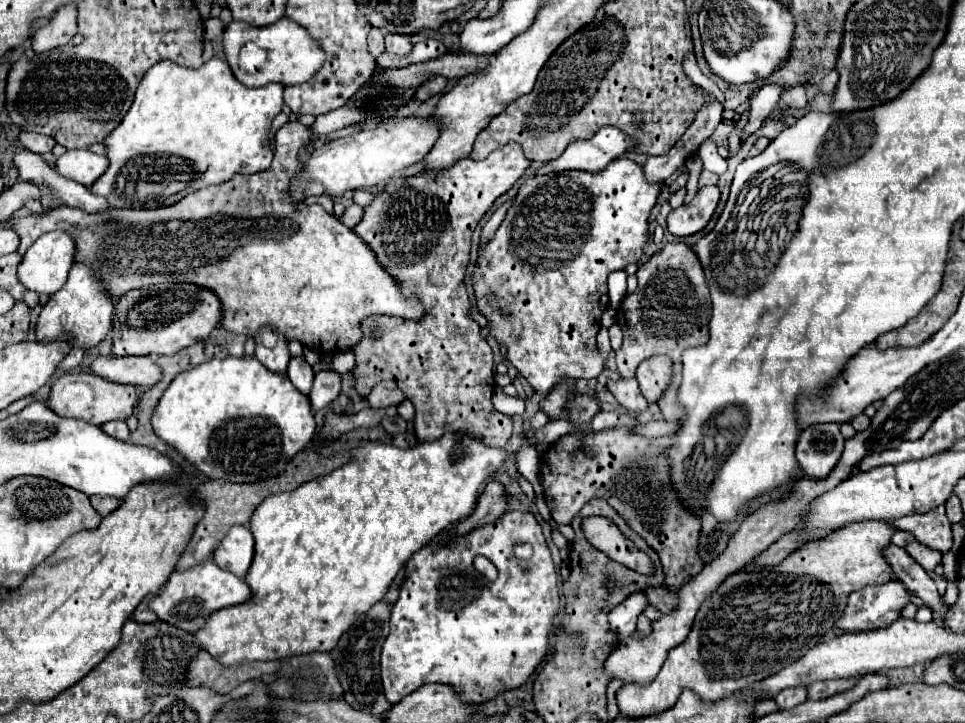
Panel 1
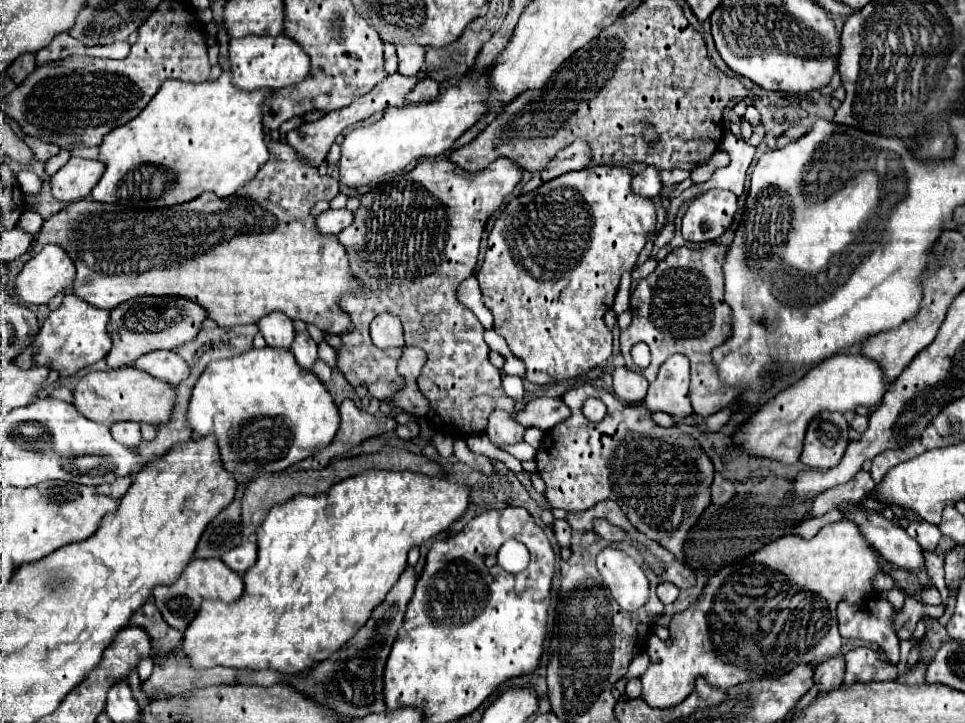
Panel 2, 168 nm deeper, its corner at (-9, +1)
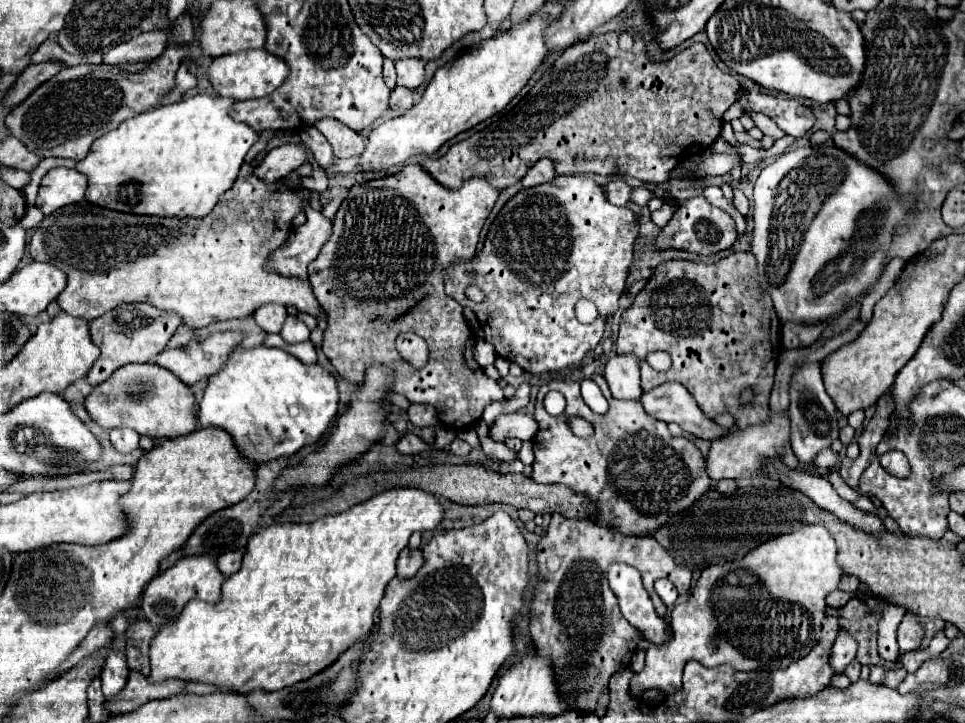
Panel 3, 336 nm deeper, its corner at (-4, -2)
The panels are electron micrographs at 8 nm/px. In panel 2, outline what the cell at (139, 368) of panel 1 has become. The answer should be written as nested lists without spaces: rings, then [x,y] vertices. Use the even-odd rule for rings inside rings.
[[[151,351],[141,355],[133,367],[169,383],[179,385],[189,375],[189,365],[175,351]]]

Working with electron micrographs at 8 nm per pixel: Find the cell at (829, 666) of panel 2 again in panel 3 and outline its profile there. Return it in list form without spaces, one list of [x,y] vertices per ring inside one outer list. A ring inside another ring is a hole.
[[[840,630],[836,636],[836,642],[832,646],[832,654],[830,654],[830,666],[832,670],[836,670],[838,674],[844,672],[846,664],[850,664],[856,656],[858,650],[858,642],[854,636],[850,636],[846,630]]]

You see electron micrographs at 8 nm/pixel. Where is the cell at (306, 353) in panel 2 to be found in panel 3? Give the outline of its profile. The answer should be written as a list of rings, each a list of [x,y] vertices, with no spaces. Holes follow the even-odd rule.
[[[288,314],[288,318],[284,320],[284,326],[282,326],[280,334],[282,334],[282,338],[284,338],[288,344],[296,344],[296,342],[308,340],[310,330],[308,330],[308,326],[306,326],[302,320],[298,320],[296,316],[290,316],[290,314]]]

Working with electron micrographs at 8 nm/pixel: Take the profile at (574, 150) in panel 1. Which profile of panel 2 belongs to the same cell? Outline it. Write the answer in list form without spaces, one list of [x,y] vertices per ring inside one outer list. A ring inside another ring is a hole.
[[[577,139],[567,149],[561,149],[561,153],[557,153],[553,157],[553,161],[549,161],[549,165],[543,171],[535,173],[533,179],[523,185],[523,191],[529,193],[529,191],[537,189],[539,185],[555,179],[557,175],[563,175],[569,171],[579,171],[579,169],[585,169],[587,165],[591,165],[589,143],[583,139]]]

